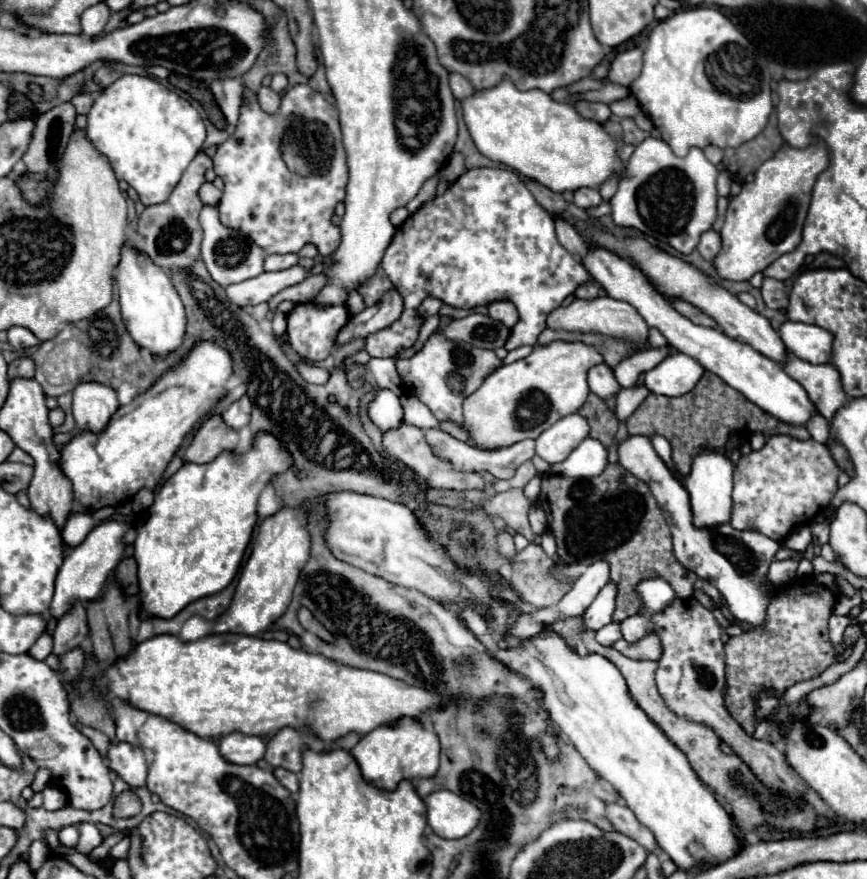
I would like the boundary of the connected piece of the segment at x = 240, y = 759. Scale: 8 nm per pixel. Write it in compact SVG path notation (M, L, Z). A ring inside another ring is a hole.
M230 733L220 739L220 753L226 761L236 765L256 765L266 753L266 743L256 735Z

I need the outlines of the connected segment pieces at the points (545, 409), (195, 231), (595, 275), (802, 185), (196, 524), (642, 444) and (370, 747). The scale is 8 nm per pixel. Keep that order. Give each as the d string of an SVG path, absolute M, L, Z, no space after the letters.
M554 341L546 347L542 345L534 345L534 351L526 357L520 359L516 363L504 365L500 369L496 369L494 373L490 373L484 383L464 399L464 423L462 429L468 433L468 439L478 447L478 449L502 449L502 447L510 447L522 439L536 439L542 431L546 431L552 423L556 423L560 417L576 413L590 389L588 389L588 369L592 365L602 363L602 355L584 343L560 343Z
M200 151L192 163L188 165L186 173L182 175L176 189L164 203L150 205L144 209L138 221L138 237L132 243L138 251L144 251L152 257L152 261L164 269L186 269L196 259L200 259L200 243L202 243L202 227L198 223L198 213L202 209L202 201L198 197L200 185L206 181L204 173L212 167L212 159Z
M590 247L588 255L582 259L582 263L588 269L588 273L592 275L592 279L596 279L596 283L600 283L612 299L620 299L620 301L634 305L638 309L638 313L646 319L646 323L650 327L660 329L660 333L666 337L666 341L676 351L694 357L706 371L718 375L724 383L728 383L730 387L740 391L748 401L756 403L766 413L774 415L780 421L792 423L792 425L806 425L808 419L812 417L812 413L816 413L816 407L808 399L804 387L800 383L796 383L790 375L786 375L778 363L774 363L772 359L766 359L764 355L754 351L750 345L730 339L728 335L724 335L718 329L694 325L690 319L686 319L676 309L672 309L670 303L626 259L620 259L618 255L606 251L606 249Z
M814 143L806 149L784 145L772 159L762 163L752 183L730 201L722 235L722 251L714 259L714 267L722 279L748 281L754 273L764 271L780 255L794 251L802 241L802 225L810 207L810 195L816 177L826 169L826 145Z
M262 431L262 435L256 435L252 447L244 455L224 451L214 461L204 465L184 463L174 475L170 475L164 481L164 485L156 491L154 503L140 519L136 529L138 537L134 541L134 559L138 563L140 593L144 595L144 615L170 619L188 603L222 591L234 579L242 563L244 551L250 543L254 525L258 521L258 497L262 489L270 483L270 479L286 471L290 463L294 463L294 459L290 459L290 451L282 451L282 443L278 443L274 435L266 435L266 431Z
M636 435L636 437L628 437L626 441L620 443L618 447L618 461L622 467L626 467L634 477L642 479L648 483L652 495L656 497L658 501L658 507L662 509L666 521L668 521L668 527L672 531L672 539L674 539L674 555L676 559L688 569L688 571L694 571L700 579L706 579L710 581L726 599L726 605L732 613L734 619L738 621L744 621L748 625L760 625L764 621L764 615L766 615L766 605L770 603L772 599L772 593L774 593L774 587L772 591L762 591L762 581L766 579L768 575L768 567L776 555L776 551L780 549L778 541L758 533L758 531L738 531L734 529L730 523L722 523L718 527L694 527L692 523L692 511L690 511L690 495L688 491L682 487L682 483L672 475L672 471L666 467L666 463L662 463L660 455L654 451L652 443L642 437L642 435Z
M402 717L394 725L380 725L364 735L360 743L352 749L352 755L358 761L366 781L382 789L396 789L402 779L432 777L438 771L440 743L438 735L428 729L428 723L424 723L422 719Z

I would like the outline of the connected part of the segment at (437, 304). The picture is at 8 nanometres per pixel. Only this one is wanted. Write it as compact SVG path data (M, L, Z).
M426 297L424 301L422 301L422 305L420 305L420 315L422 317L430 317L430 315L436 315L438 311L440 311L440 307L442 307L442 301L440 299L434 299L434 297Z

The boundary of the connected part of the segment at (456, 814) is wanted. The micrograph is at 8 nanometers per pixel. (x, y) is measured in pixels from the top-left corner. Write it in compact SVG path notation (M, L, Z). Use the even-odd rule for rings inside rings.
M434 791L424 801L428 807L428 825L434 829L436 835L440 835L444 839L466 837L478 825L478 807L474 803L458 797L452 791Z

